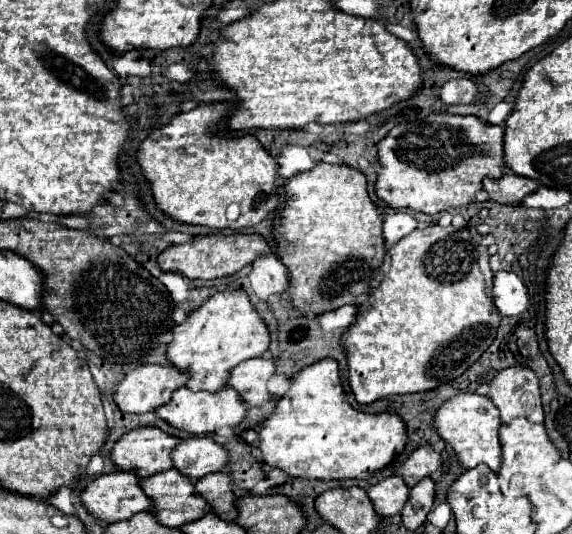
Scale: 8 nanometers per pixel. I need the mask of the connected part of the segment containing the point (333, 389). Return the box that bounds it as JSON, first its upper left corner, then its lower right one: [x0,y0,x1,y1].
[256,359,406,479]

